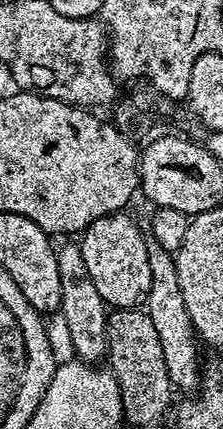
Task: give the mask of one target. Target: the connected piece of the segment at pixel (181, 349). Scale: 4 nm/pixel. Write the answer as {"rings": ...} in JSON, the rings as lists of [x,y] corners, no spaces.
{"rings":[[[143,222],[141,229],[144,245],[148,249],[148,269],[152,269],[152,285],[144,304],[144,310],[148,317],[152,317],[152,326],[156,328],[156,334],[160,337],[160,349],[164,353],[164,365],[168,365],[171,388],[178,390],[179,387],[180,390],[186,391],[182,393],[194,393],[200,387],[200,371],[198,375],[198,347],[200,348],[200,340],[198,332],[194,330],[192,325],[192,317],[188,317],[188,305],[184,303],[184,293],[180,287],[180,277],[174,264],[174,255],[168,249],[164,249],[164,245],[160,245],[160,241],[156,241],[156,233],[152,231],[150,222]]]}

